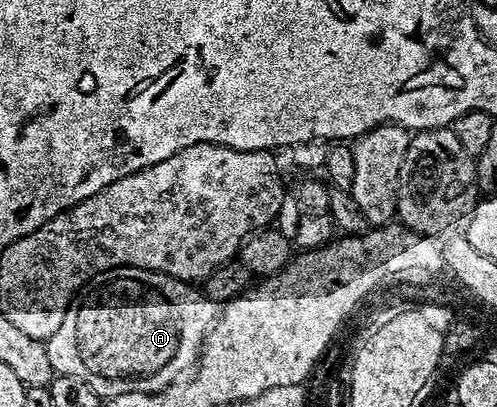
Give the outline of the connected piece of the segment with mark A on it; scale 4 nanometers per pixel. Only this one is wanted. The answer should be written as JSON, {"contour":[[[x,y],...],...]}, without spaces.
{"contour":[[[121,264],[100,270],[72,297],[62,322],[46,340],[53,371],[81,370],[103,380],[148,378],[167,366],[189,369],[218,313],[217,303],[192,285],[145,266]]]}

